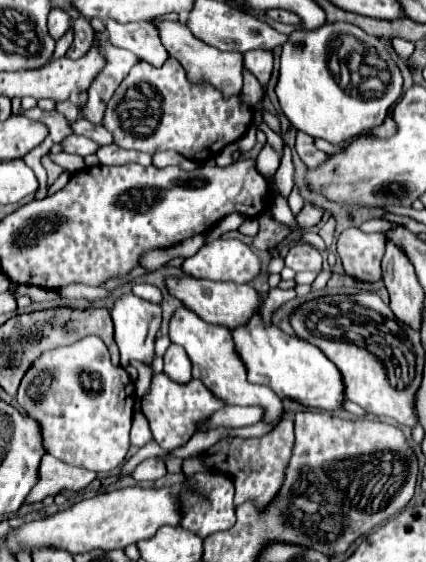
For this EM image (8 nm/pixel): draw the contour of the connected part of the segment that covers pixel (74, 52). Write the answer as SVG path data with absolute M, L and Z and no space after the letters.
M85 17L73 19L73 43L67 51L67 57L79 59L91 47L91 41L93 41L93 29L91 29L89 21Z

